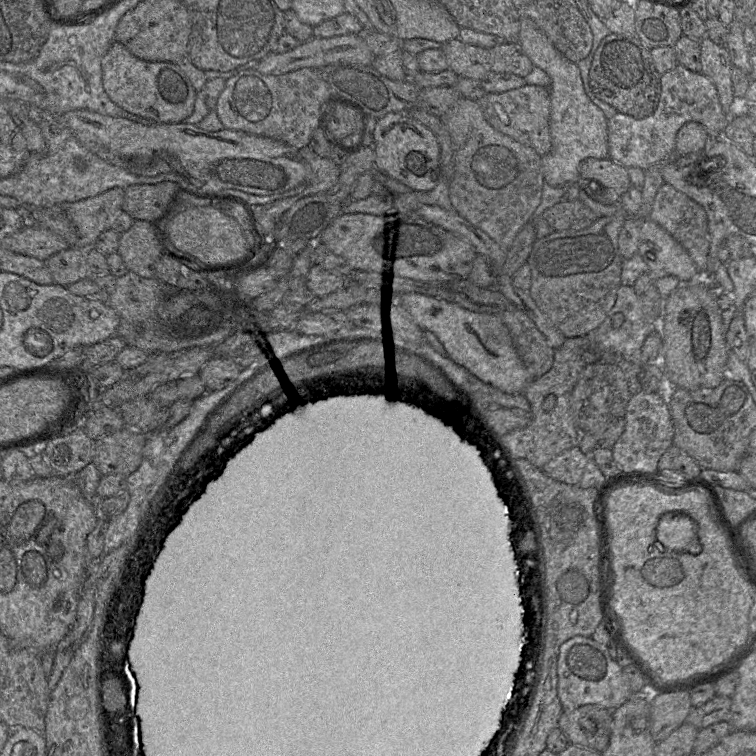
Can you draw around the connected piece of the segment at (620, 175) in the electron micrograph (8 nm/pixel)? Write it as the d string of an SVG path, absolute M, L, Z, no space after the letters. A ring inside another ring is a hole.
M587 158L579 165L579 178L597 181L620 197L631 186L627 170L609 158Z

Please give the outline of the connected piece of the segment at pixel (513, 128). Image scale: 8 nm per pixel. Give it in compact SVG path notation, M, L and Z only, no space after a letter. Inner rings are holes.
M525 84L504 92L487 92L477 100L487 122L497 131L533 148L541 157L551 149L549 88Z

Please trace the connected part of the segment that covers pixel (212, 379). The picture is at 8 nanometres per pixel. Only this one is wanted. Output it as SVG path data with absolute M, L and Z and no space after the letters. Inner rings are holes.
M213 356L197 373L206 391L223 389L233 382L243 367L229 359Z

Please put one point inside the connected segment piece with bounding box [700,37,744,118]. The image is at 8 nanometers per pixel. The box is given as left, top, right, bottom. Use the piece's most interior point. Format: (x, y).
(716, 65)

